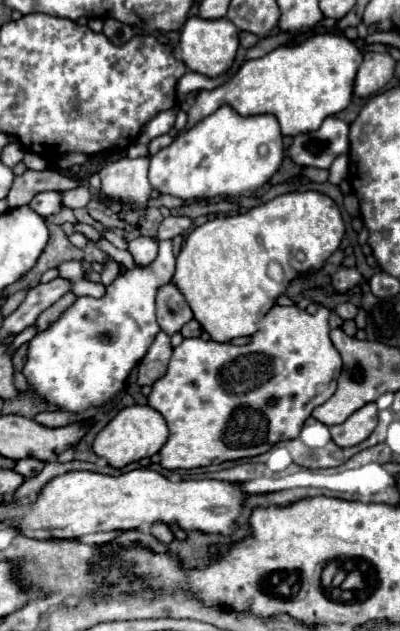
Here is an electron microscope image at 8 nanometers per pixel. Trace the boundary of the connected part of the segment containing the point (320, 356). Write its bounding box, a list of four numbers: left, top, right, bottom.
[148,306,342,470]

